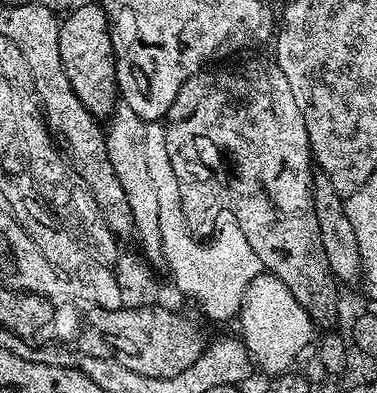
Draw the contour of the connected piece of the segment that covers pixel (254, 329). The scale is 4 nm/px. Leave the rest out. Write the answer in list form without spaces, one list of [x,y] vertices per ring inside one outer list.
[[[264,275],[251,278],[243,294],[241,311],[237,313],[235,320],[236,323],[241,323],[239,336],[245,341],[245,347],[249,349],[252,363],[256,367],[258,364],[263,371],[269,372],[270,377],[274,377],[290,371],[294,367],[293,363],[296,362],[297,355],[309,343],[314,343],[315,325],[307,310],[303,310],[303,306],[299,306],[293,296],[265,296],[265,280]]]

